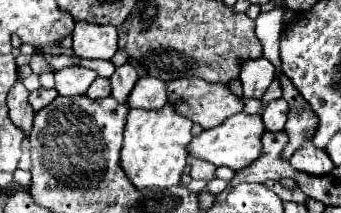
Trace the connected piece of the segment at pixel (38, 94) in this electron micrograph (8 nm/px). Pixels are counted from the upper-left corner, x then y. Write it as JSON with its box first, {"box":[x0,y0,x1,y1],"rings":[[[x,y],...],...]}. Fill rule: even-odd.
{"box":[29,88,59,112],"rings":[[[39,88],[39,90],[35,90],[35,92],[29,94],[29,104],[31,104],[33,112],[39,112],[39,110],[43,110],[45,106],[49,106],[57,96],[59,96],[57,90],[45,90],[45,88]]]}

